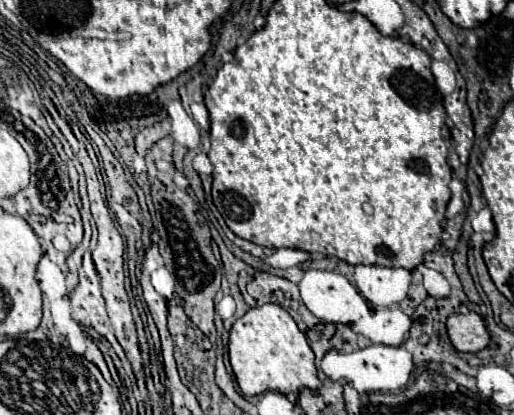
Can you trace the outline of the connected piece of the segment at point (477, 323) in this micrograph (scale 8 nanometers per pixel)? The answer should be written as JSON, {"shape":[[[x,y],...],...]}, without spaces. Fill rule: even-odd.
{"shape":[[[457,313],[447,319],[447,333],[457,351],[475,353],[489,345],[489,333],[483,317],[477,313]]]}

